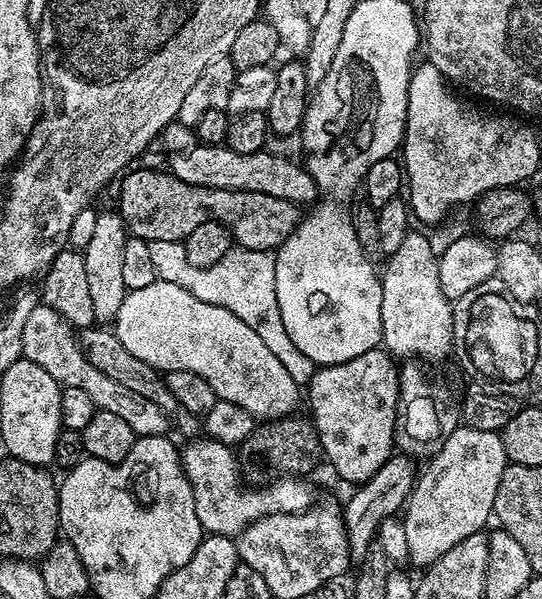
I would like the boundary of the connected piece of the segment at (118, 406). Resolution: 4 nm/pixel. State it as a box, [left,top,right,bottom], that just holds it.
[23,303,169,438]

